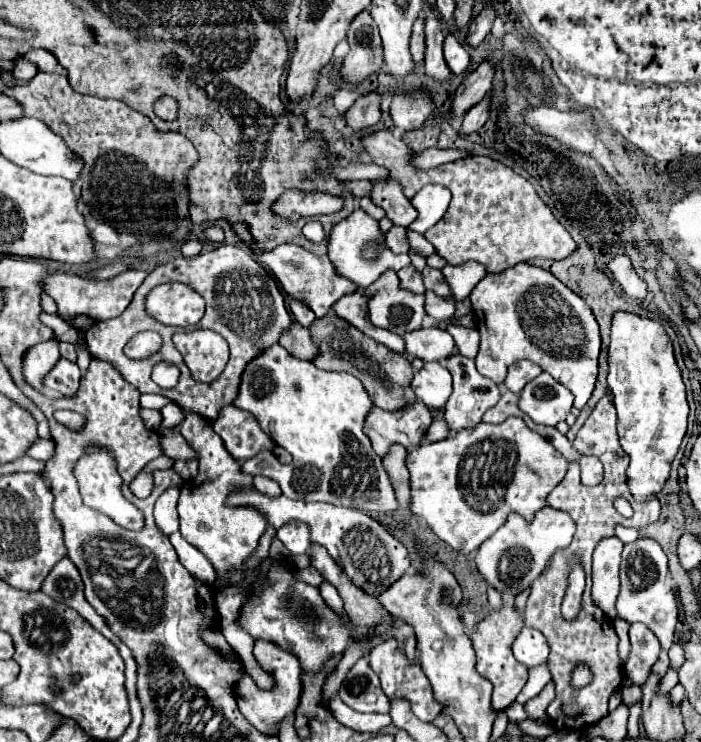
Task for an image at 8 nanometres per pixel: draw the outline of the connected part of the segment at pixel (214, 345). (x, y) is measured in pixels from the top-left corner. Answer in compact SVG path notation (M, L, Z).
M209 329L175 333L172 341L177 351L185 357L191 377L201 383L215 381L229 361L227 341Z

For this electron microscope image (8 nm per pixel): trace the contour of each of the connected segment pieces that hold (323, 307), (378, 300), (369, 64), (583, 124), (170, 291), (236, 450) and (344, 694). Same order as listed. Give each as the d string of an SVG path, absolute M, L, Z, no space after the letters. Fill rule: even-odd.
M283 243L275 251L257 253L257 259L259 259L259 263L265 269L269 269L275 275L275 279L281 283L281 287L283 287L285 293L289 293L291 297L295 297L295 299L303 301L305 305L309 305L315 311L317 317L323 317L339 297L357 291L355 283L351 283L345 277L341 277L341 275L335 273L335 269L333 269L333 265L331 265L331 261L329 261L327 255L317 257L317 255L305 251L299 245Z
M393 269L371 283L365 289L365 295L373 295L369 301L371 323L387 331L397 331L397 335L417 331L427 315L423 307L425 297L401 289Z
M361 11L347 33L349 53L343 59L339 77L351 85L363 83L367 77L375 75L383 65L383 49L377 25L369 11Z
M531 107L523 111L523 123L537 135L551 137L561 145L591 153L595 147L593 117L585 111L557 111L555 107Z
M163 283L145 297L145 311L163 325L189 327L203 317L205 301L183 283Z
M235 405L221 409L217 423L213 423L213 431L223 439L228 452L240 463L261 451L275 449L273 439L261 431L257 419Z
M359 659L347 673L345 683L339 689L339 697L345 705L359 713L387 713L389 697L383 693L377 675L369 667L367 659Z

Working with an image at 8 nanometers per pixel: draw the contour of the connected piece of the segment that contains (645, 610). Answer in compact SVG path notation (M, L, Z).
M639 537L633 543L627 543L623 547L623 561L621 561L621 593L617 597L617 615L629 623L643 623L647 625L659 639L661 649L669 651L669 647L673 645L673 631L677 625L677 597L673 593L673 589L667 585L667 555L663 553L661 545L655 539L649 537Z

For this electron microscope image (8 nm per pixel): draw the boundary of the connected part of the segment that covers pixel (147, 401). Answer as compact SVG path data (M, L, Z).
M141 395L141 407L147 407L147 409L159 409L159 407L165 407L167 403L169 399L161 395Z

